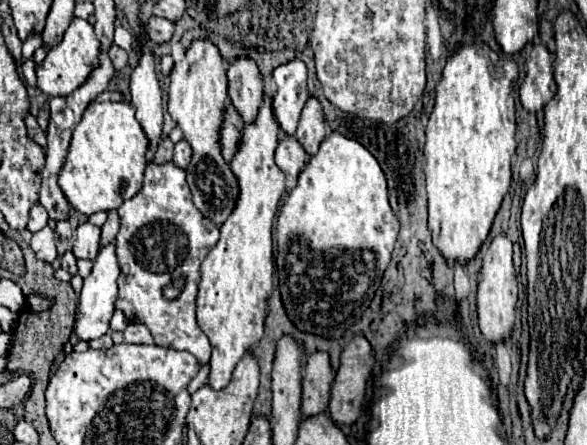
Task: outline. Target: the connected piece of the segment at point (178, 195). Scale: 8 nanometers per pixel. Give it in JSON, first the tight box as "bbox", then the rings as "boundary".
{"bbox":[114,163,220,365],"boundary":[[[148,163],[140,193],[122,205],[118,209],[118,215],[120,215],[120,233],[116,237],[116,255],[122,273],[118,277],[118,299],[114,307],[122,311],[128,321],[146,325],[150,333],[156,337],[156,345],[176,351],[188,351],[198,359],[198,365],[206,365],[210,361],[210,341],[196,325],[194,299],[198,291],[200,265],[202,259],[210,253],[210,249],[218,243],[220,237],[218,227],[214,227],[210,219],[202,219],[202,213],[192,203],[192,195],[186,183],[186,173],[174,167],[174,163],[166,165]]]}

